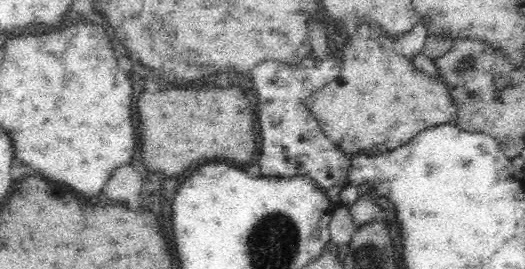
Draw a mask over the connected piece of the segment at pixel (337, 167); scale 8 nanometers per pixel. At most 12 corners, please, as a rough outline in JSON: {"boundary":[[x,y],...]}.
{"boundary":[[336,58],[252,70],[263,177],[343,185],[352,159],[307,100]]}

